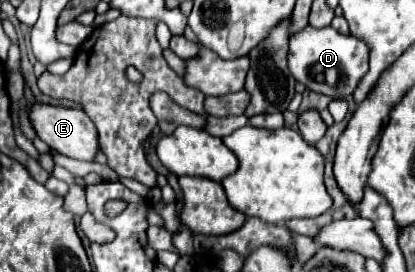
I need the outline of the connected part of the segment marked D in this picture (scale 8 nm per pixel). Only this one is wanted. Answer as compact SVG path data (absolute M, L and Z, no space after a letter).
M305 26L303 30L295 32L289 40L289 72L309 90L327 94L329 98L347 98L357 88L361 76L369 70L369 48L363 40L355 36L339 34L335 28L313 28Z

